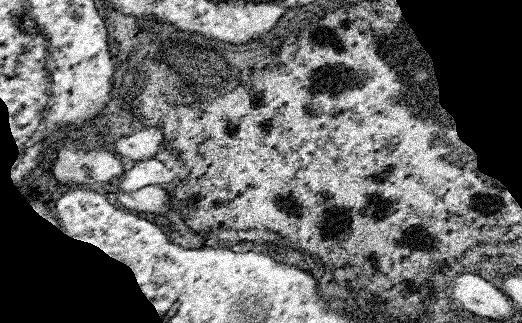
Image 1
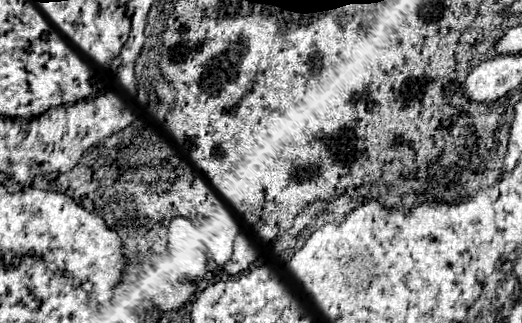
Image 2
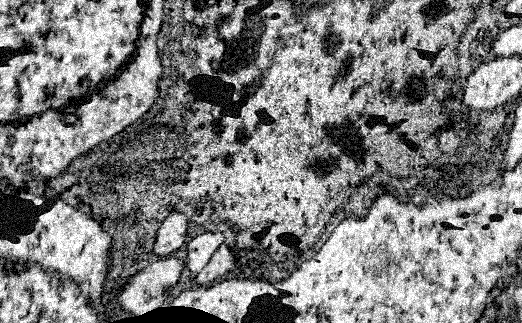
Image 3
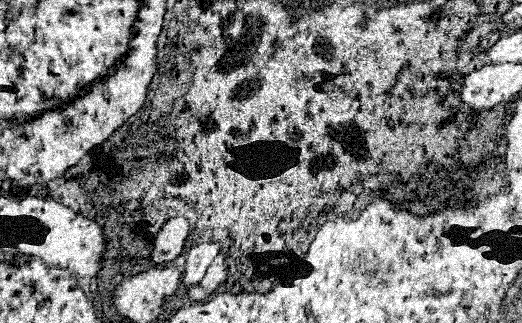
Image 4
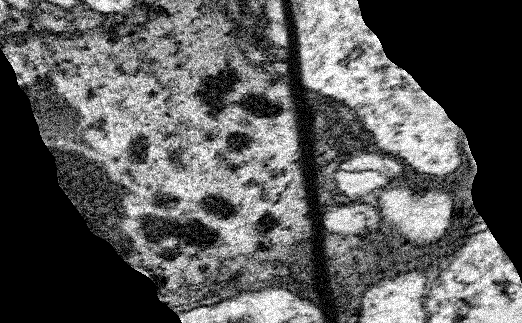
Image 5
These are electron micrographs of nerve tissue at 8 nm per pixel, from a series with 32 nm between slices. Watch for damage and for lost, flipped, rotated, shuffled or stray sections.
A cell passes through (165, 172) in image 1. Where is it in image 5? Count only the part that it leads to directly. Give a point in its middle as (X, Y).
(355, 185)

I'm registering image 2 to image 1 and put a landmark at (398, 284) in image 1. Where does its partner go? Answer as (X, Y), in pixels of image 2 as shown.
(436, 133)

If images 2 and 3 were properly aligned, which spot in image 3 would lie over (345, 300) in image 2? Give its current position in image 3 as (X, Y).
(364, 296)

